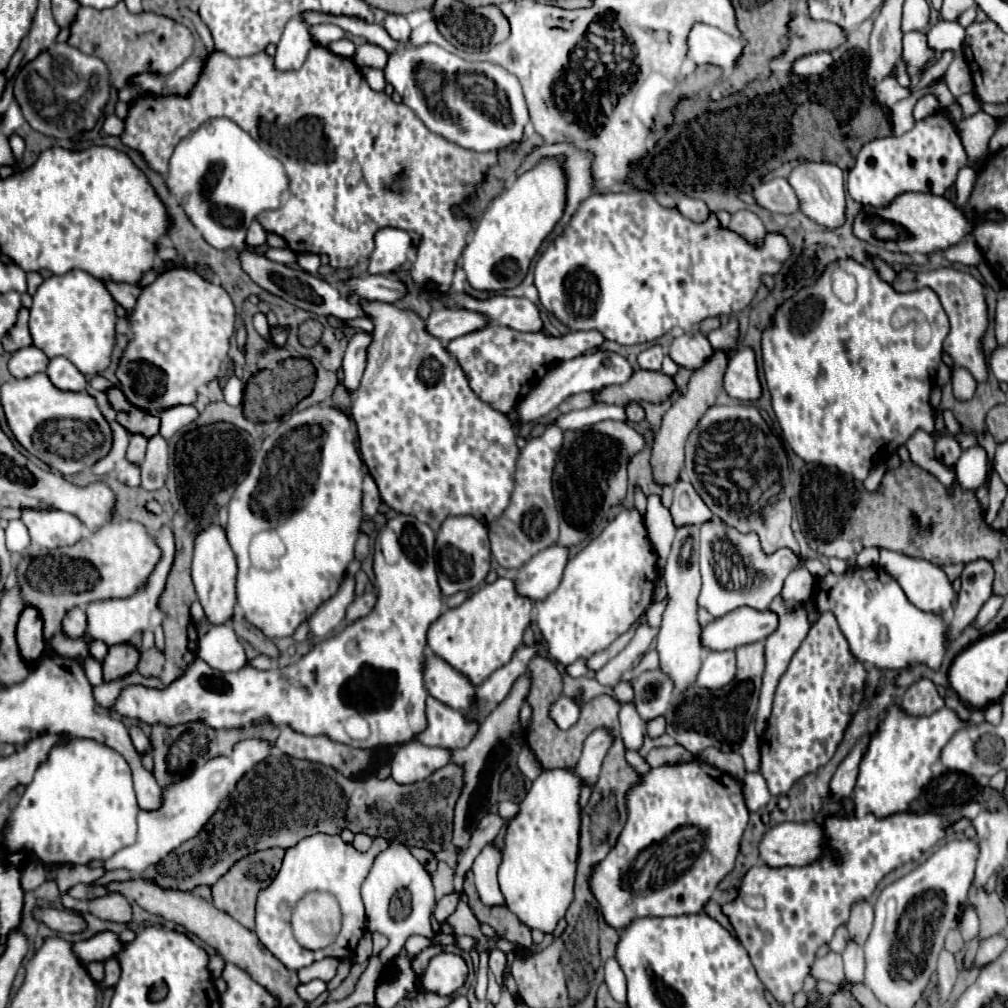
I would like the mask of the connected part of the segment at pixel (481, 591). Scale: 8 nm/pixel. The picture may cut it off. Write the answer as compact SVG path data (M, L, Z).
M499 577L491 585L481 585L465 603L447 609L431 627L427 645L431 651L445 659L453 669L465 675L471 685L479 687L493 671L503 667L513 651L521 645L523 631L531 623L533 601L521 599L511 579Z

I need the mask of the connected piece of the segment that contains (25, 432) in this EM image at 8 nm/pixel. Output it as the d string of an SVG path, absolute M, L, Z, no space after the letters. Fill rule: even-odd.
M45 373L33 379L13 379L1 385L1 407L15 439L35 457L63 475L89 469L97 459L105 457L111 447L111 427L87 393L61 391L49 383ZM39 431L39 445L33 445L33 433Z

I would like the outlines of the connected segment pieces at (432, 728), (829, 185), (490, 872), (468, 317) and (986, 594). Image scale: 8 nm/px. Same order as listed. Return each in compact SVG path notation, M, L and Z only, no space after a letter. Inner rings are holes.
M427 697L427 721L429 727L417 737L417 741L429 747L467 747L479 729L477 723L465 719L463 711L453 711L451 707L437 703L433 697Z
M803 163L793 169L789 183L801 199L801 211L827 229L839 229L845 223L845 189L843 189L843 171L831 163Z
M489 843L483 847L483 851L475 857L473 861L473 875L475 875L475 885L479 891L479 897L483 905L487 907L499 907L505 905L503 893L497 883L497 869L501 863L501 849L495 843Z
M447 307L433 311L431 317L427 319L429 333L437 335L437 339L441 339L443 343L479 331L489 323L491 321L483 313L469 311L469 309L447 309Z
M985 559L967 563L961 575L961 591L957 593L955 617L951 621L951 635L961 633L969 623L975 621L983 603L991 597L993 587L993 565Z

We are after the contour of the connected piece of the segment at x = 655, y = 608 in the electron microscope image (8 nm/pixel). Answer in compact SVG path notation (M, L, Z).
M667 599L661 601L661 603L653 603L653 605L647 609L647 623L649 623L651 627L659 627L659 623L661 623L661 611L665 609L665 603L667 603Z

